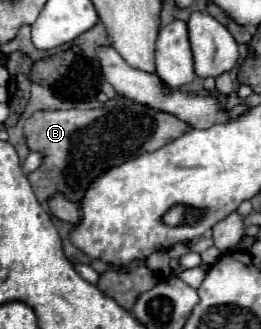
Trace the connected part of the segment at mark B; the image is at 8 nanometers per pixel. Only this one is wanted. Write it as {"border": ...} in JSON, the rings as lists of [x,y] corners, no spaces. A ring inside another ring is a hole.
{"border":[[[140,104],[126,108],[94,108],[94,110],[60,110],[60,112],[36,112],[24,124],[30,150],[44,154],[44,162],[34,170],[28,180],[40,202],[52,194],[62,192],[66,198],[80,202],[88,182],[106,170],[142,152],[158,150],[170,140],[182,136],[188,124],[172,114],[156,112]],[[80,136],[80,148],[78,148]]]}

